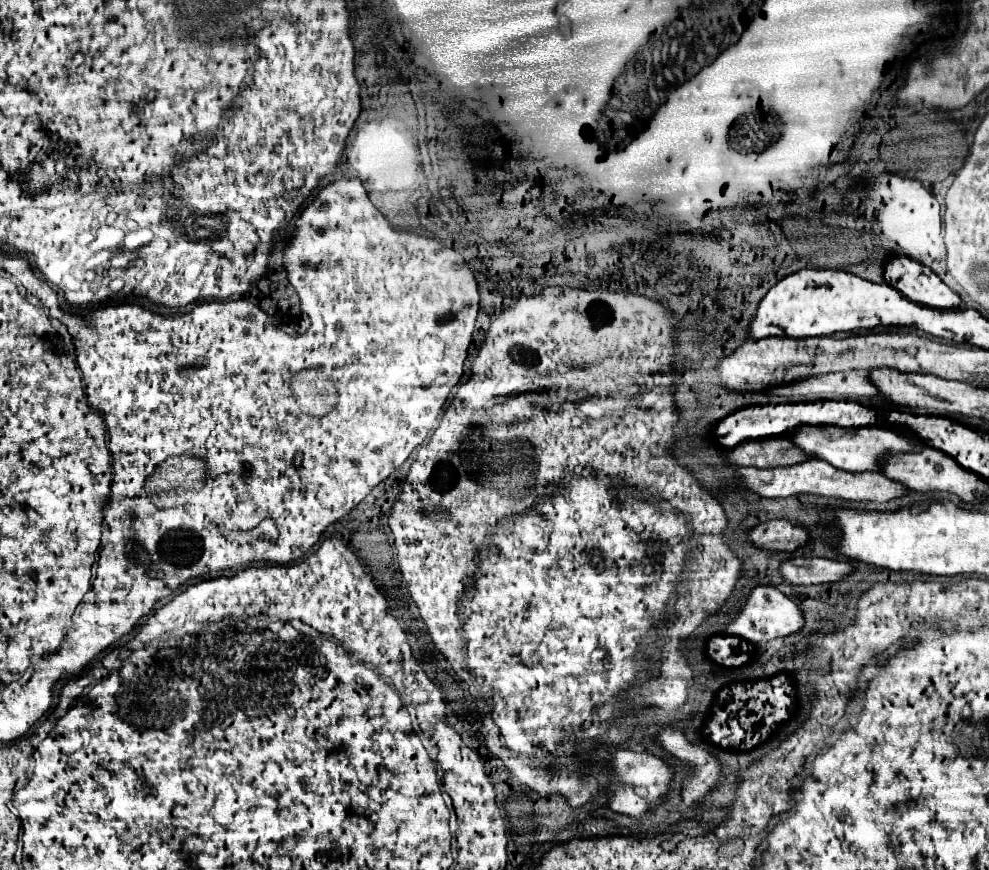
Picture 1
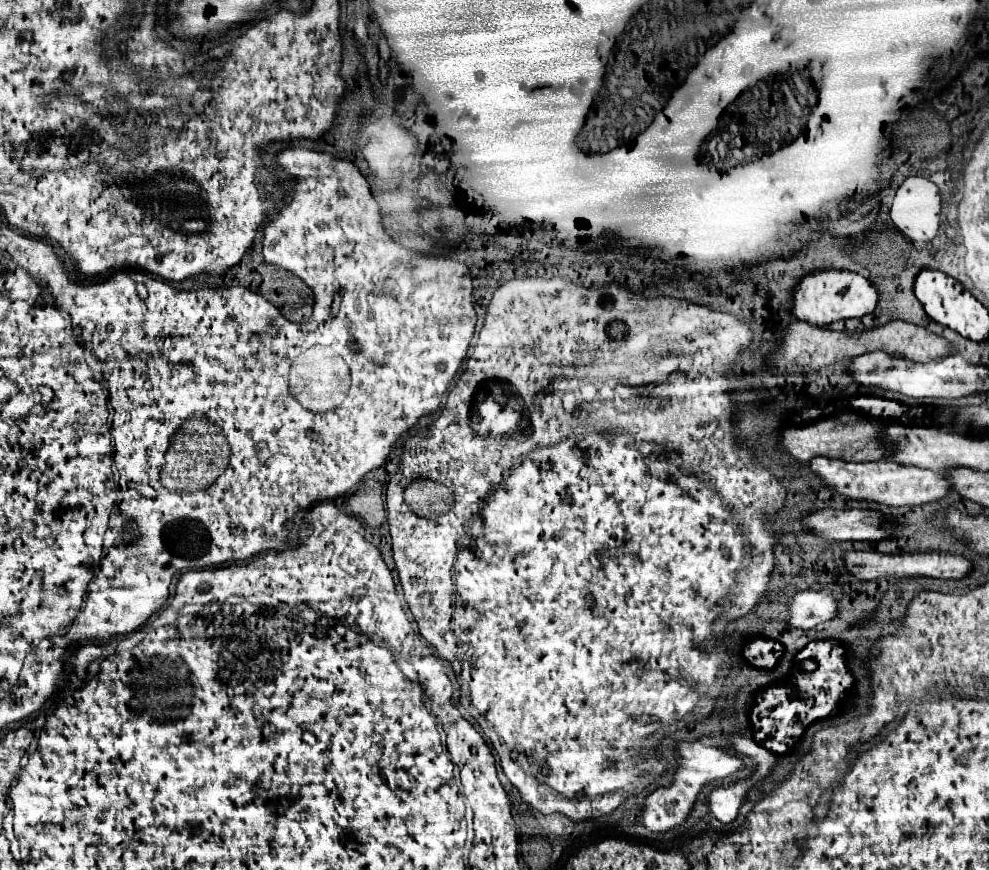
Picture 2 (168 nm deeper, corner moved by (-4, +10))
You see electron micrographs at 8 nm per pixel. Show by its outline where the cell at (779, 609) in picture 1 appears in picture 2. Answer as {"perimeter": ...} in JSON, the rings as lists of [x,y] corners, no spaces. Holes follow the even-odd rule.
{"perimeter":[[[813,590],[797,592],[787,606],[791,610],[789,624],[801,630],[809,630],[817,624],[833,620],[839,610],[839,602],[833,596]]]}

